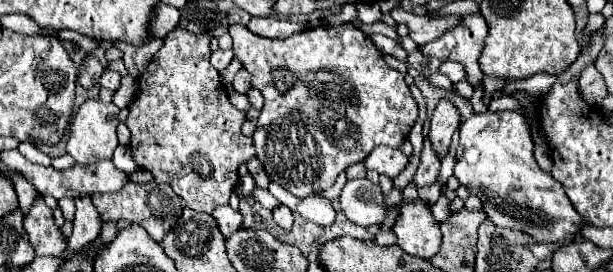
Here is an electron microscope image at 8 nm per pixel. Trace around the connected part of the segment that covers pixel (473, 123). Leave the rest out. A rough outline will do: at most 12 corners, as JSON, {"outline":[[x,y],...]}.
{"outline":[[518,112],[462,122],[454,176],[538,242],[582,218],[534,160]]}

